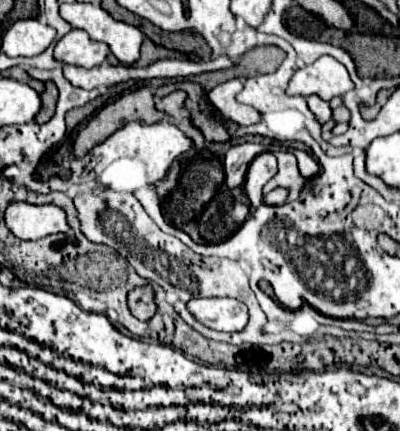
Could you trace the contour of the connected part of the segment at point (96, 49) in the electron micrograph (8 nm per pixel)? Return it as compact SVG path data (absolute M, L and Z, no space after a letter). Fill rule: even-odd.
M71 29L57 45L55 45L55 59L69 63L69 65L81 65L85 69L91 69L95 65L101 65L109 55L107 43L91 41L83 29Z

